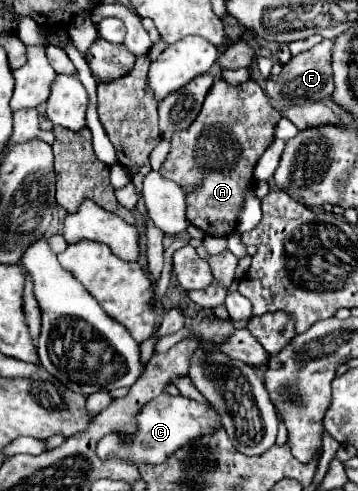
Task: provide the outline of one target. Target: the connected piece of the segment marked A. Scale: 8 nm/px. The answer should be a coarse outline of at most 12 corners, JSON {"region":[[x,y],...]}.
{"region":[[214,81],[160,175],[186,217],[230,235],[280,113],[256,81]]}

